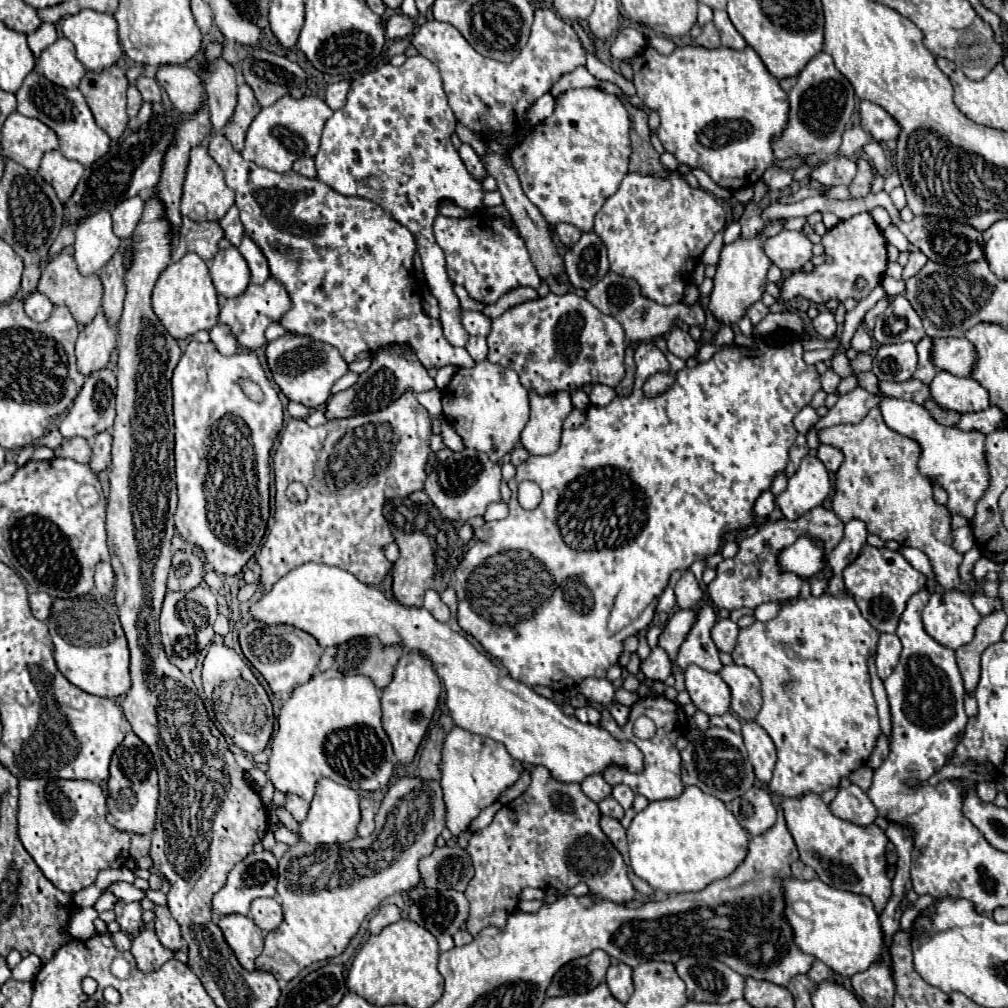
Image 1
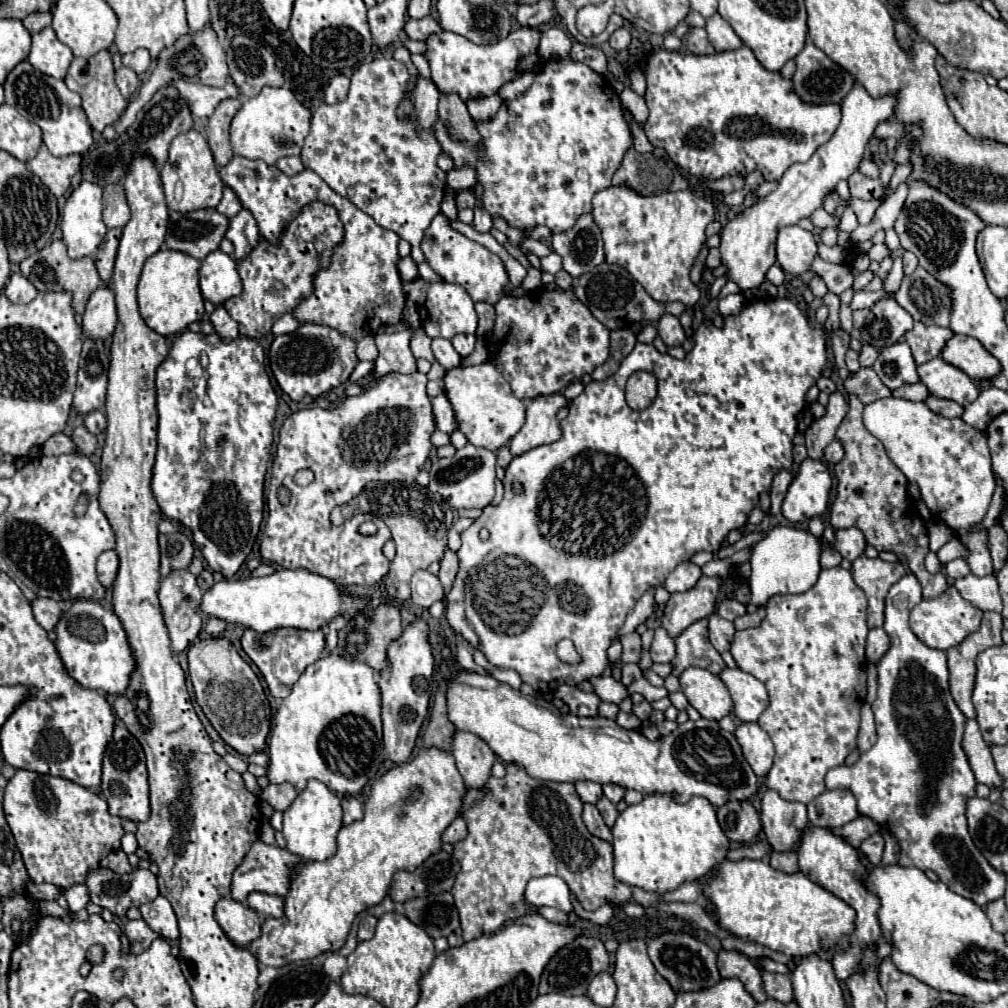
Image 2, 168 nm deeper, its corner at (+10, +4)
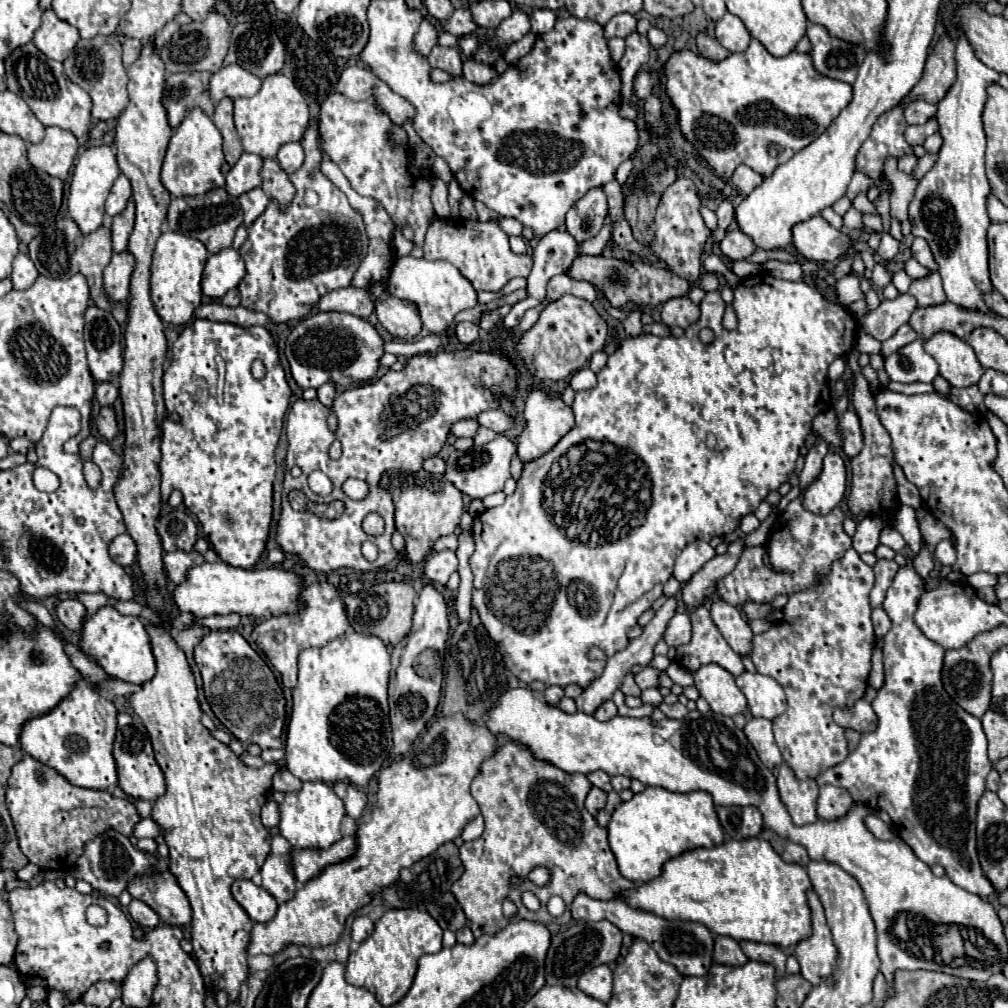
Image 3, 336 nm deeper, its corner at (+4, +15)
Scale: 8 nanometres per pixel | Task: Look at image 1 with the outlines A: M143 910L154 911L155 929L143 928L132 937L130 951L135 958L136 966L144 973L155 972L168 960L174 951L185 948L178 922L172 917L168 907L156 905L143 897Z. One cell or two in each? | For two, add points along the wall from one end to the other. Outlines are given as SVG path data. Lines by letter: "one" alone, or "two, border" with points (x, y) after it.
A: two, border (155, 929), (157, 939), (166, 948), (173, 951)

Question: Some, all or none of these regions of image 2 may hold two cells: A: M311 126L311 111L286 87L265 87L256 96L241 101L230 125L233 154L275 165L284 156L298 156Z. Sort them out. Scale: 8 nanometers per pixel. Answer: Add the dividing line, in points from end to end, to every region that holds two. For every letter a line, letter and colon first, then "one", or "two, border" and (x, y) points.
A: one

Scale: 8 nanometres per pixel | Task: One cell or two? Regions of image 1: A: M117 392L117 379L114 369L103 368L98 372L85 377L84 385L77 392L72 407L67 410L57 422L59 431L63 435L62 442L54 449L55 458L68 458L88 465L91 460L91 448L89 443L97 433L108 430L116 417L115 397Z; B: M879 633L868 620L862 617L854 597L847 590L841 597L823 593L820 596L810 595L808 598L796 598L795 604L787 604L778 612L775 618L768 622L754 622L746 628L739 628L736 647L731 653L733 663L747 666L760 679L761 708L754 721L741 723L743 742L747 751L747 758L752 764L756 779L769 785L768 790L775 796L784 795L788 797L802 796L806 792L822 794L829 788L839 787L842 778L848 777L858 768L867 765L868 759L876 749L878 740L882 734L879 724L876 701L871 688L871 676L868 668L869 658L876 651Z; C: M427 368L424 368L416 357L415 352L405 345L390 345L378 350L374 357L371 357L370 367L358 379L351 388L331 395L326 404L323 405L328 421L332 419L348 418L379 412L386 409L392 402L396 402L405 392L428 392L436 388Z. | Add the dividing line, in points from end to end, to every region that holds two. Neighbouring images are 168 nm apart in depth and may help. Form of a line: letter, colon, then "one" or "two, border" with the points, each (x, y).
A: two, border (63, 437), (84, 437), (89, 442)
B: two, border (754, 720), (771, 739), (775, 747), (776, 759), (772, 775), (768, 780), (769, 784)
C: one

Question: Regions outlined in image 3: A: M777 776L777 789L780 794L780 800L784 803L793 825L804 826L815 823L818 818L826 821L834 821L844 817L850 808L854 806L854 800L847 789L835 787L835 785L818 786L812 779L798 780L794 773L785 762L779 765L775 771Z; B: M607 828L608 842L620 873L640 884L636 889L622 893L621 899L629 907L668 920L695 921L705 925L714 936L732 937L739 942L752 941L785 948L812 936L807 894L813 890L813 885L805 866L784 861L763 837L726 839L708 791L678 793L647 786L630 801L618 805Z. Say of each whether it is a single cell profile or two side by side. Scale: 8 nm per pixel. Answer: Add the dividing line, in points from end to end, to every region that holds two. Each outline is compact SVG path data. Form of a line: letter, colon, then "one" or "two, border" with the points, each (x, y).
A: two, border (819, 786), (815, 810), (818, 817)
B: two, border (725, 839), (720, 843), (689, 849), (672, 857), (663, 865), (658, 876), (640, 885)

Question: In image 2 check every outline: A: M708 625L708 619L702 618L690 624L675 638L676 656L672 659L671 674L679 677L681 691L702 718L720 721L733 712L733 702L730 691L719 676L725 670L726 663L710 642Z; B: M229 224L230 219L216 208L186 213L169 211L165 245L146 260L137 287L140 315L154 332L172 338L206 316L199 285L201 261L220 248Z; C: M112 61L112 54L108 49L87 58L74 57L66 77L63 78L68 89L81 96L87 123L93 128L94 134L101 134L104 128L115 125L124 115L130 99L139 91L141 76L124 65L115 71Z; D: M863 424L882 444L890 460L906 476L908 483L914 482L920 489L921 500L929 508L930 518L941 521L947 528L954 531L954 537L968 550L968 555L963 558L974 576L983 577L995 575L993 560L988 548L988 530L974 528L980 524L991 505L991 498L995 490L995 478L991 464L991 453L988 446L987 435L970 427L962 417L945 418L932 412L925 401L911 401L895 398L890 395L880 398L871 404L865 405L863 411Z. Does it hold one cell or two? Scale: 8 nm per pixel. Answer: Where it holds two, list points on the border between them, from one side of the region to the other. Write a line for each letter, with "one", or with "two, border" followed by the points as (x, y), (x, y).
A: two, border (718, 675), (704, 667), (691, 666), (678, 676)
B: two, border (164, 246), (184, 251), (200, 261)
C: two, border (115, 71), (115, 85), (121, 95), (128, 101)
D: one

